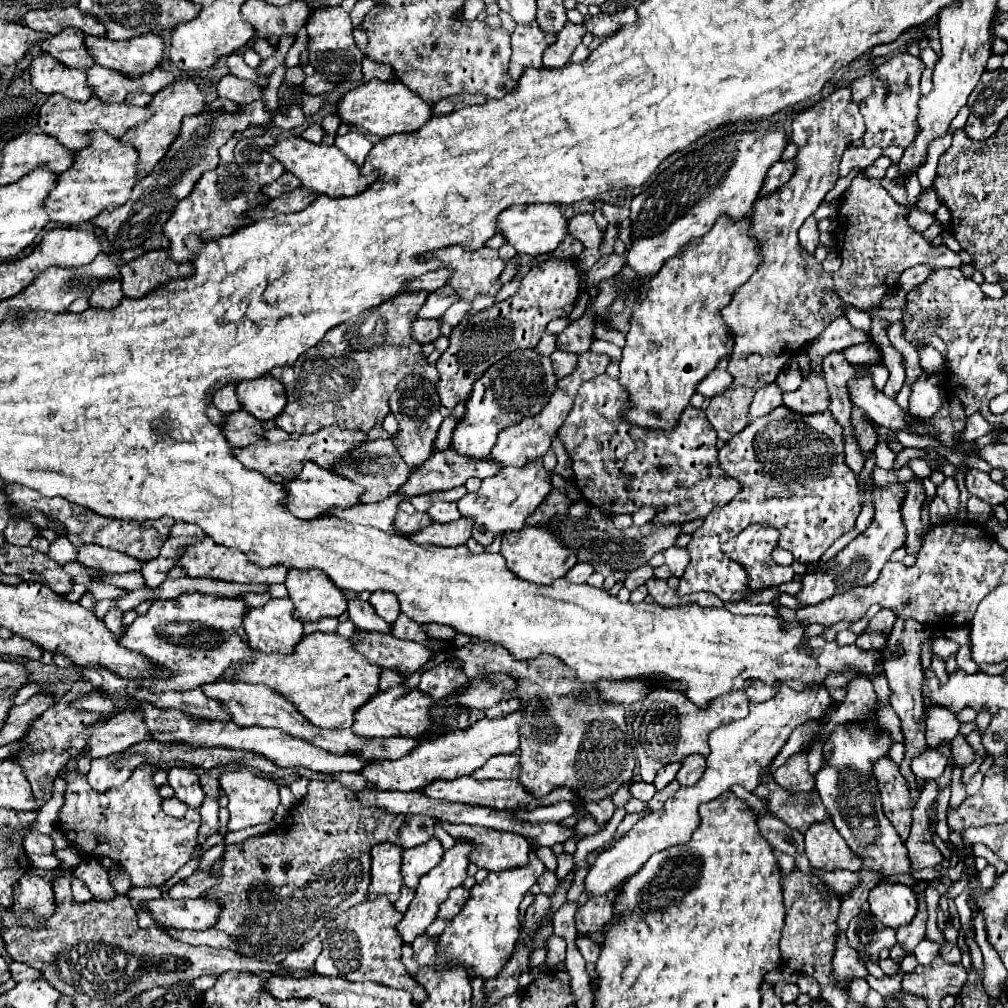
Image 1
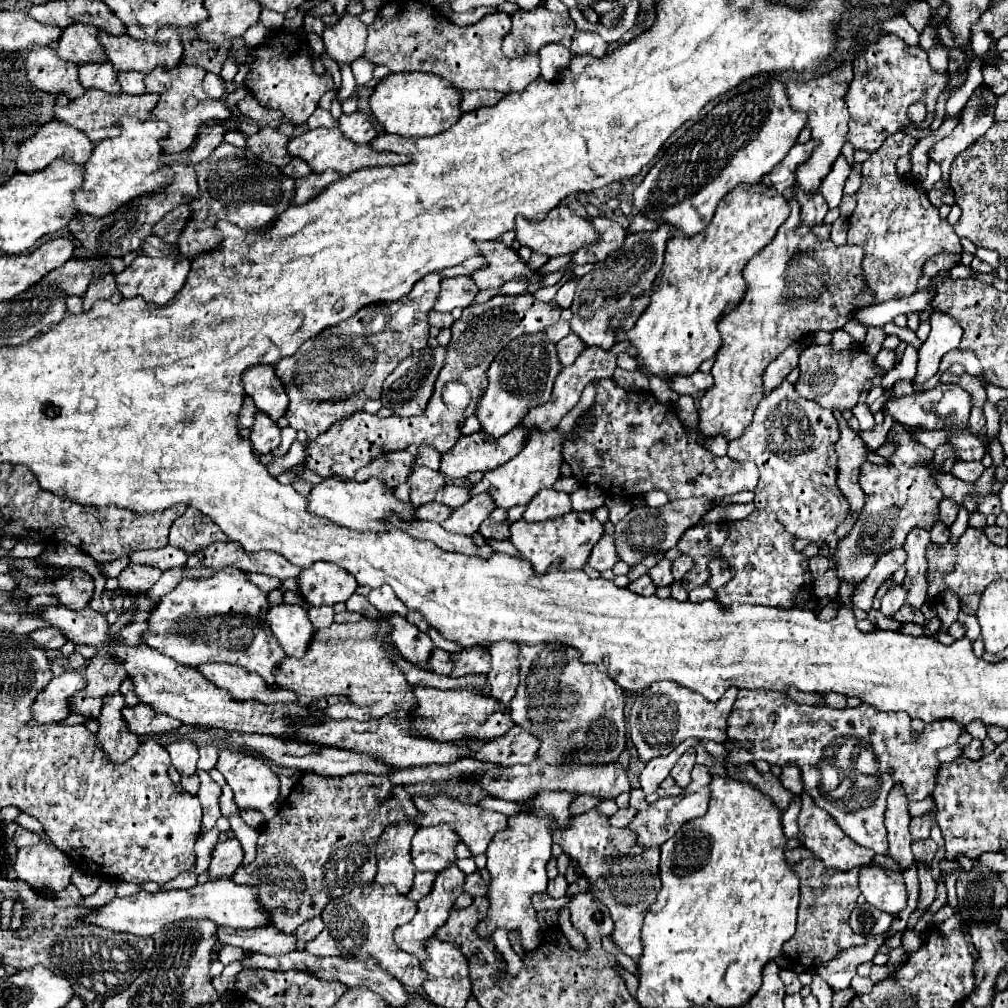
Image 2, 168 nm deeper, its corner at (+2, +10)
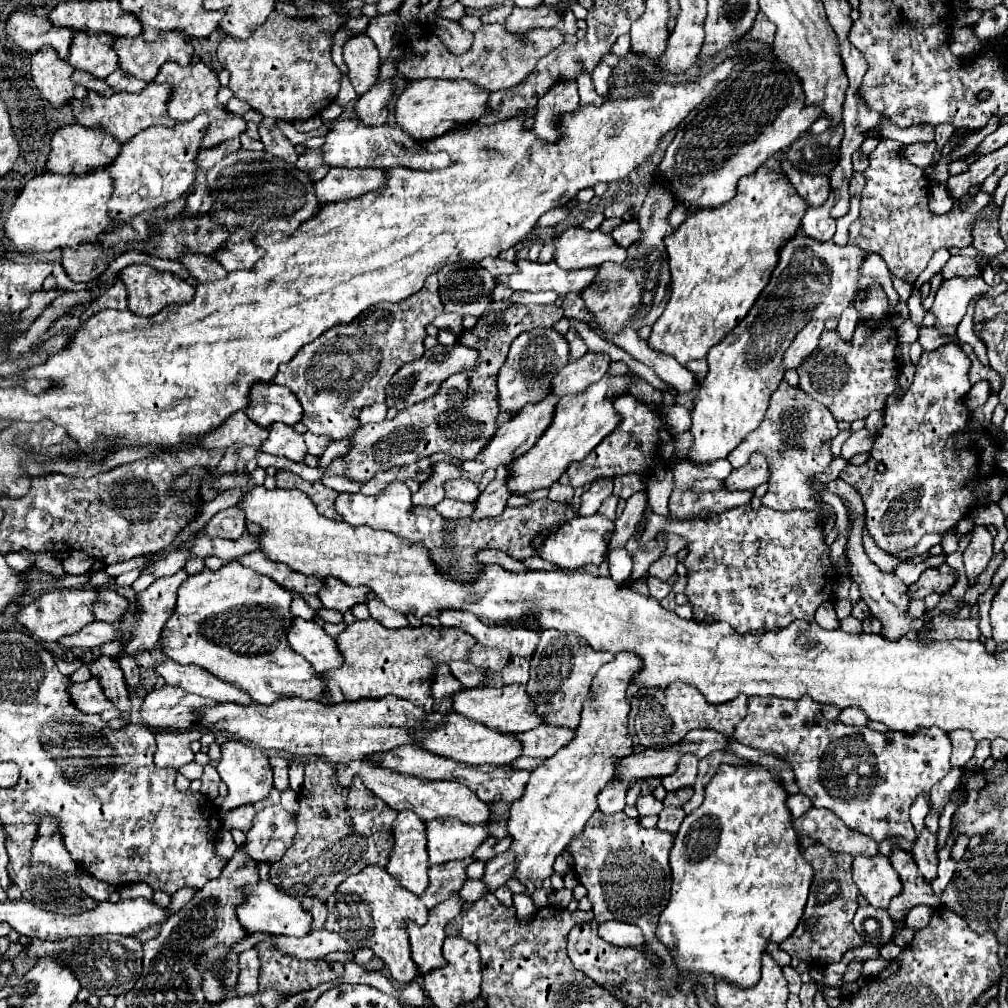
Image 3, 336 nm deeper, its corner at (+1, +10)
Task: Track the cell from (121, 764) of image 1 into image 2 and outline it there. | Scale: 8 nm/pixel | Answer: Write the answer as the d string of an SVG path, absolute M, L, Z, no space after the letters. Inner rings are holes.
M117 691L103 703L103 711L99 717L99 733L97 733L97 745L105 753L105 759L111 763L125 763L131 759L141 741L137 735L125 731L125 723L121 717L121 709L125 707L123 695Z

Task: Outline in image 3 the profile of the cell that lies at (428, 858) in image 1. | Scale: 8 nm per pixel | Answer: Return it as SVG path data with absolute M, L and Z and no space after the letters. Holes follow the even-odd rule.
M456 817L428 821L430 865L470 857L490 837L486 825L466 825Z

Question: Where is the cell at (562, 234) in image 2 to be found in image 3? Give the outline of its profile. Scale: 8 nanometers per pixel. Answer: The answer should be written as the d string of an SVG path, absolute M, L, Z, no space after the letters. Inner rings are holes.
M574 227L554 237L552 243L556 247L554 259L564 269L598 269L606 261L626 261L626 249L602 231L584 231Z

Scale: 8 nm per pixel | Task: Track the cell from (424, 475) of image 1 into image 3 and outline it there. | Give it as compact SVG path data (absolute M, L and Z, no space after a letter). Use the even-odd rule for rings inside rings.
M548 397L548 399L542 399L540 403L532 403L528 407L524 407L524 411L516 413L508 423L504 423L496 437L488 443L488 447L474 459L474 461L468 461L468 463L462 463L462 469L466 473L466 477L470 479L478 479L482 473L486 473L488 469L496 469L500 465L508 465L512 463L514 459L518 459L520 455L524 455L530 447L536 445L536 439L540 439L540 435L546 431L546 427L552 423L552 417L554 417L554 411L556 411L556 403L558 399L554 397Z

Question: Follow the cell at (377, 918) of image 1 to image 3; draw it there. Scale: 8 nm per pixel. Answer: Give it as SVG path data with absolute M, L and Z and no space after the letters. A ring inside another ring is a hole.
M368 865L360 873L350 875L340 883L340 887L326 899L328 919L324 927L338 933L356 949L372 949L386 967L392 971L392 977L400 983L410 983L418 971L410 959L406 919L416 923L426 923L428 909L418 895L412 895L408 889L398 885L398 879L390 875L384 867Z

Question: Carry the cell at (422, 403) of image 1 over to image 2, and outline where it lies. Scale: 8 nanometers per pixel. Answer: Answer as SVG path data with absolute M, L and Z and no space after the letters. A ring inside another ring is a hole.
M425 347L419 351L413 351L409 357L405 357L395 371L385 379L383 383L383 397L381 403L393 411L397 417L409 417L409 415L421 415L433 395L433 385L437 379L439 369L443 367L443 357L445 357L445 347Z

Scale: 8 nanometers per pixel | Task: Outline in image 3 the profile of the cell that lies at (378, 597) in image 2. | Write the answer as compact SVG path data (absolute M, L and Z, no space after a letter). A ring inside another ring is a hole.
M370 599L368 603L368 609L370 609L370 615L372 619L376 619L380 625L388 627L388 629L400 629L400 627L406 627L408 625L408 619L402 615L402 613L396 613L392 609L388 609L384 603L380 603L378 599Z

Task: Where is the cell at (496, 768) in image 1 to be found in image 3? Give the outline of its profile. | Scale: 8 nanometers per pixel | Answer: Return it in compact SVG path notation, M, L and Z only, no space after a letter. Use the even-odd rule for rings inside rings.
M540 725L532 731L520 733L524 739L524 755L528 757L552 757L558 749L566 747L576 737L576 729L562 725Z

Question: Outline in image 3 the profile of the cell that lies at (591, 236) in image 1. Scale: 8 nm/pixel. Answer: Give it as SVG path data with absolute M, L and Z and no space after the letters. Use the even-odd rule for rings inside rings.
M628 221L628 223L622 223L620 227L616 227L612 231L612 239L616 243L620 243L620 247L630 247L634 245L638 239L640 239L640 227L636 221Z

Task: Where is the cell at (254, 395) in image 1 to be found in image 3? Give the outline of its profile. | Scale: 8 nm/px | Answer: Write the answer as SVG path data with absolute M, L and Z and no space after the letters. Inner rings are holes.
M258 383L252 387L250 407L246 415L260 427L270 427L272 423L286 423L296 425L302 421L304 409L298 397L282 385L274 383Z

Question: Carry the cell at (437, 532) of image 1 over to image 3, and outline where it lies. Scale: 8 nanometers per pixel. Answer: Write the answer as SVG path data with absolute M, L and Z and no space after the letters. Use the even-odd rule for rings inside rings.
M502 465L496 469L496 479L480 493L472 519L496 517L496 515L500 515L500 511L506 509L506 503L512 495L508 489L508 483L506 483L508 473L510 473L510 465Z

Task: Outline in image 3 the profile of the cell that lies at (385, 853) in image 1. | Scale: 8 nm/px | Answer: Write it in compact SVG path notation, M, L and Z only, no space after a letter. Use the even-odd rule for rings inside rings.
M400 811L394 823L394 839L396 845L386 869L400 879L402 887L422 895L430 883L426 823L412 811Z

